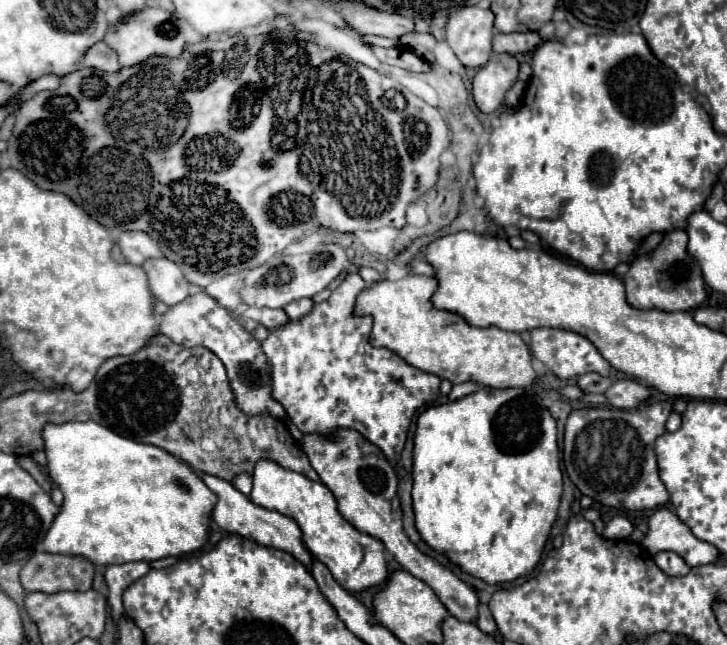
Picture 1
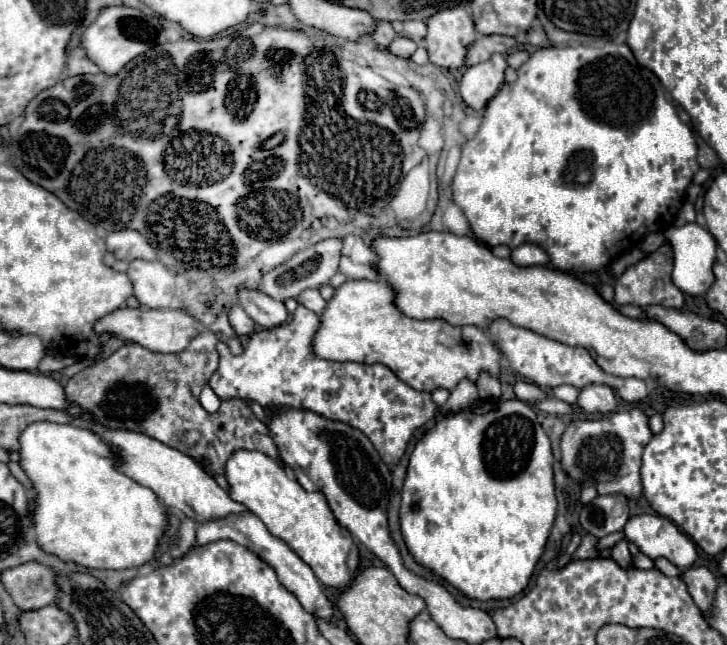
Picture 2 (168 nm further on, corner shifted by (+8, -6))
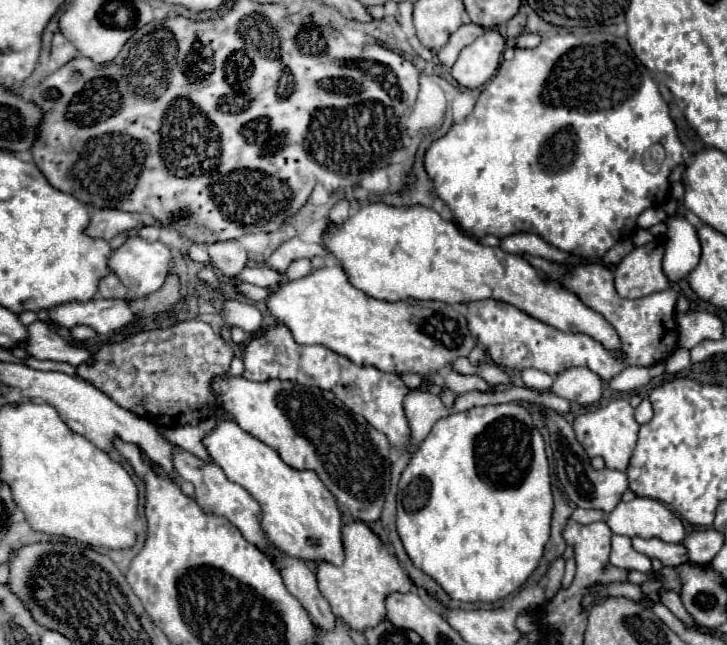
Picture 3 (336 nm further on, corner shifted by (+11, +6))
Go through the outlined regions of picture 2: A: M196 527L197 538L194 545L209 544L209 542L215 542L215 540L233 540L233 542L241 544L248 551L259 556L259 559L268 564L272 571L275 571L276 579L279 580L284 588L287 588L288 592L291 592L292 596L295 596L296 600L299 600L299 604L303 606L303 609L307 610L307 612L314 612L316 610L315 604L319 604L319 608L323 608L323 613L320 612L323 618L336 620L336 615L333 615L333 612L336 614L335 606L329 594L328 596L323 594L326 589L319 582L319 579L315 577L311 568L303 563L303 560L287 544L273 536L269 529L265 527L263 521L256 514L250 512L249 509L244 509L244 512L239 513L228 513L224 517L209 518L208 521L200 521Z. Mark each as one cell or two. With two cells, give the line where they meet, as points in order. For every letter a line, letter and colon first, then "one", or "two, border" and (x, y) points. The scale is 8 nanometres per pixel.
A: one

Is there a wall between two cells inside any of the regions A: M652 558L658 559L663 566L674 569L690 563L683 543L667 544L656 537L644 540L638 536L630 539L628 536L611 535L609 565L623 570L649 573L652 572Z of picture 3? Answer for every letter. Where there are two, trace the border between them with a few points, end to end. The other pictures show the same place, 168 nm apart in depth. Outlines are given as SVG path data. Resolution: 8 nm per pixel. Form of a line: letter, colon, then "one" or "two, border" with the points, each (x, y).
A: two, border (631, 539), (630, 543), (637, 551), (651, 558)

